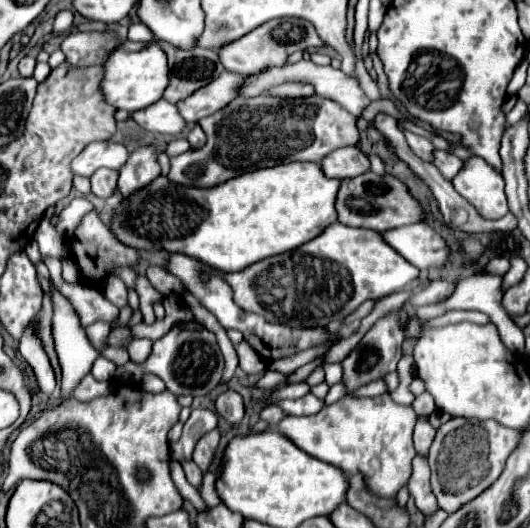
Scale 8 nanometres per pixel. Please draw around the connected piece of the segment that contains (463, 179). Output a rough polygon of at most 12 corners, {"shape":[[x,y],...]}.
{"shape":[[474,156],[452,180],[482,218],[508,212],[504,178]]}

